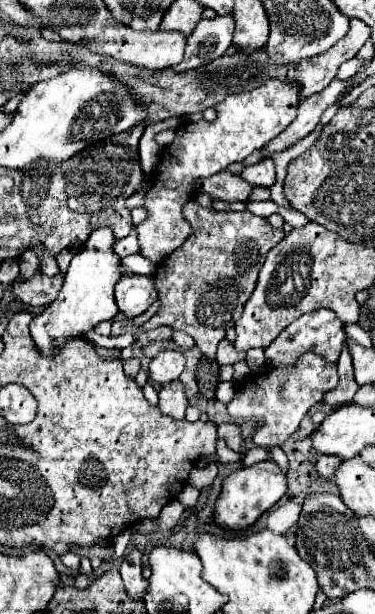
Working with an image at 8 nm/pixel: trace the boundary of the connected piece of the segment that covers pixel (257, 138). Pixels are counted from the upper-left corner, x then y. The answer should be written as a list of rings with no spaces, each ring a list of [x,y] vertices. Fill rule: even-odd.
[[[270,79],[262,87],[250,91],[250,93],[230,95],[228,99],[224,99],[222,103],[218,103],[214,107],[216,109],[216,119],[214,121],[200,119],[196,123],[188,123],[186,127],[180,125],[176,129],[176,139],[162,151],[160,167],[154,173],[154,185],[146,193],[146,203],[144,205],[150,211],[150,215],[148,215],[146,221],[142,221],[136,227],[136,231],[138,231],[138,243],[140,243],[140,255],[142,257],[146,257],[154,265],[158,265],[158,263],[162,263],[162,259],[166,259],[166,255],[170,255],[176,247],[180,247],[186,241],[186,237],[190,235],[190,225],[182,219],[180,211],[182,211],[182,203],[186,203],[186,199],[190,199],[194,195],[194,181],[210,177],[210,175],[226,169],[232,163],[244,161],[250,153],[254,153],[256,149],[264,147],[274,137],[278,137],[296,119],[298,97],[300,97],[298,83],[284,83],[280,79]]]

